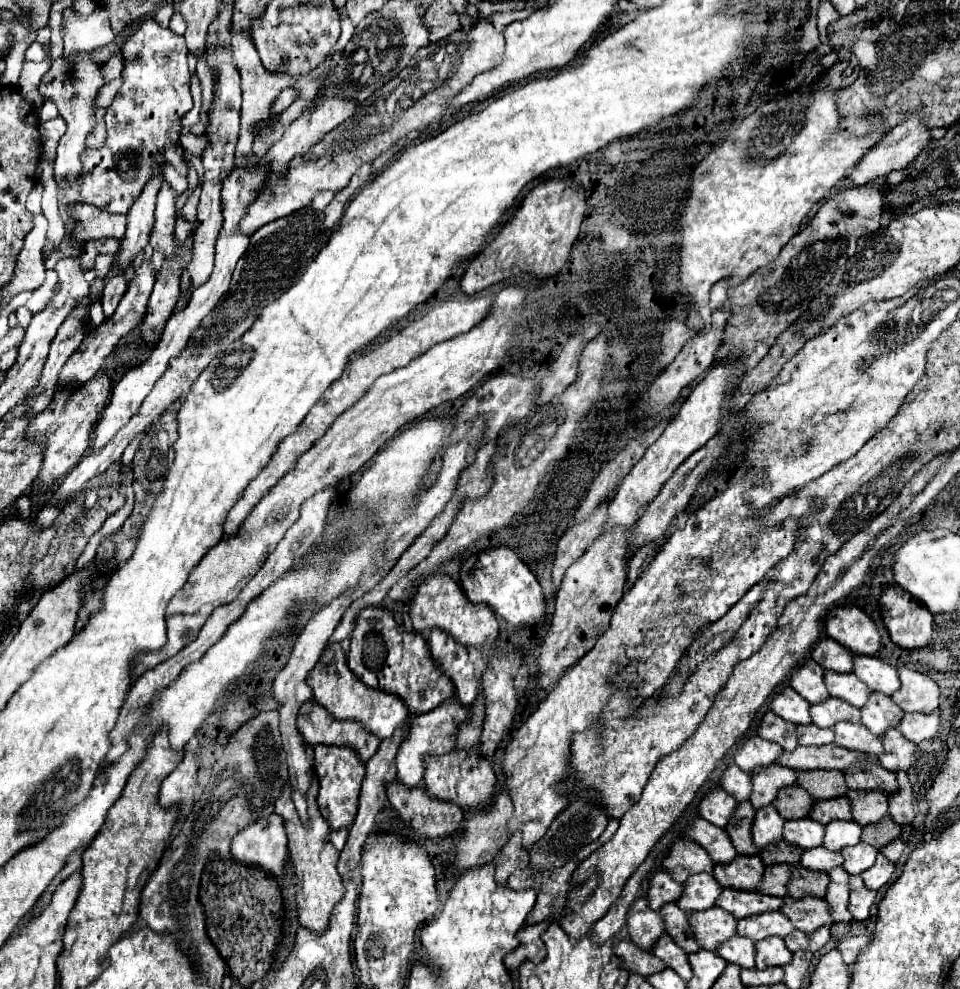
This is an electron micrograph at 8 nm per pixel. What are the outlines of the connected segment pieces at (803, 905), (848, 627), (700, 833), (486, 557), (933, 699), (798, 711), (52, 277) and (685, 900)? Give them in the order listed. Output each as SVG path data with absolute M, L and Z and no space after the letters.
M786 896L780 912L802 932L814 932L820 926L832 924L830 906L818 896L806 896L802 900L790 900L790 896Z
M856 606L832 608L824 620L824 630L854 654L874 656L880 650L880 634L872 618Z
M694 818L692 824L684 830L684 834L688 838L692 838L694 842L698 842L716 864L728 864L736 856L736 850L732 846L732 840L728 838L726 830L710 824L708 820Z
M508 548L486 550L460 566L460 582L474 604L488 604L496 614L508 622L536 622L544 612L544 596L536 576L528 566Z
M898 668L898 674L900 674L900 690L896 694L892 694L892 700L902 708L903 712L932 712L938 708L938 696L940 696L940 690L936 686L936 682L932 678L928 678L926 674L922 672L916 672L916 670L910 670L910 668Z
M790 686L782 688L770 702L770 710L792 724L812 724L808 708L810 704Z
M46 268L46 278L40 288L35 290L25 304L25 307L30 311L32 316L41 312L48 304L49 299L52 298L54 291L58 284L58 275L55 270L48 270Z
M694 874L690 876L690 880L686 880L684 884L684 896L680 896L676 900L678 908L686 910L686 912L694 912L694 910L708 910L716 904L716 898L720 896L722 886L714 880L712 874Z

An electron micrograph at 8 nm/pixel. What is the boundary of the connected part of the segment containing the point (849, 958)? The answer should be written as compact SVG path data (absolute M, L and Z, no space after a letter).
M854 936L854 938L846 938L838 944L838 950L842 952L842 958L844 958L844 964L854 964L856 962L856 956L860 954L862 948L866 948L868 944L868 936Z

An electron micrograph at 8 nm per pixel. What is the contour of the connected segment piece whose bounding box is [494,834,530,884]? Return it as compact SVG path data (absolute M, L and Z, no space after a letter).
M514 834L514 836L502 846L502 852L498 852L498 856L494 858L494 864L496 864L496 868L498 868L498 872L496 872L498 884L506 884L508 876L510 876L514 870L528 868L530 858L528 858L528 850L524 850L522 844L520 844L520 834Z

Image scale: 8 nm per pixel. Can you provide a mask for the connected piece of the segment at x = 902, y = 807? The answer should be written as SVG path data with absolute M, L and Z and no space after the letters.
M898 772L898 792L894 796L888 796L888 812L898 824L912 824L914 810L912 810L912 788L908 782L906 772Z

